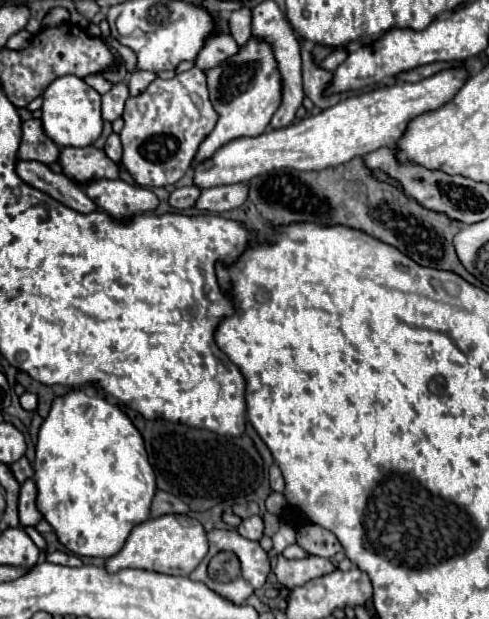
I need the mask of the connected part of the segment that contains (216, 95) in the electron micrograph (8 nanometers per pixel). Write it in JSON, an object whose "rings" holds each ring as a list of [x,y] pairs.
{"rings":[[[251,36],[245,46],[239,46],[239,52],[229,56],[225,62],[217,64],[215,68],[205,72],[209,98],[219,114],[217,126],[213,132],[203,140],[199,152],[193,160],[193,166],[211,158],[221,146],[235,138],[243,136],[259,136],[269,126],[271,116],[281,104],[281,72],[273,54],[273,46],[267,40]]]}

